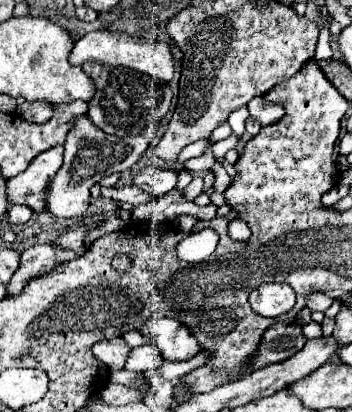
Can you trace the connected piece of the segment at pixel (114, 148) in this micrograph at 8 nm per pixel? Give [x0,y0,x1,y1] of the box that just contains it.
[47,114,157,218]

